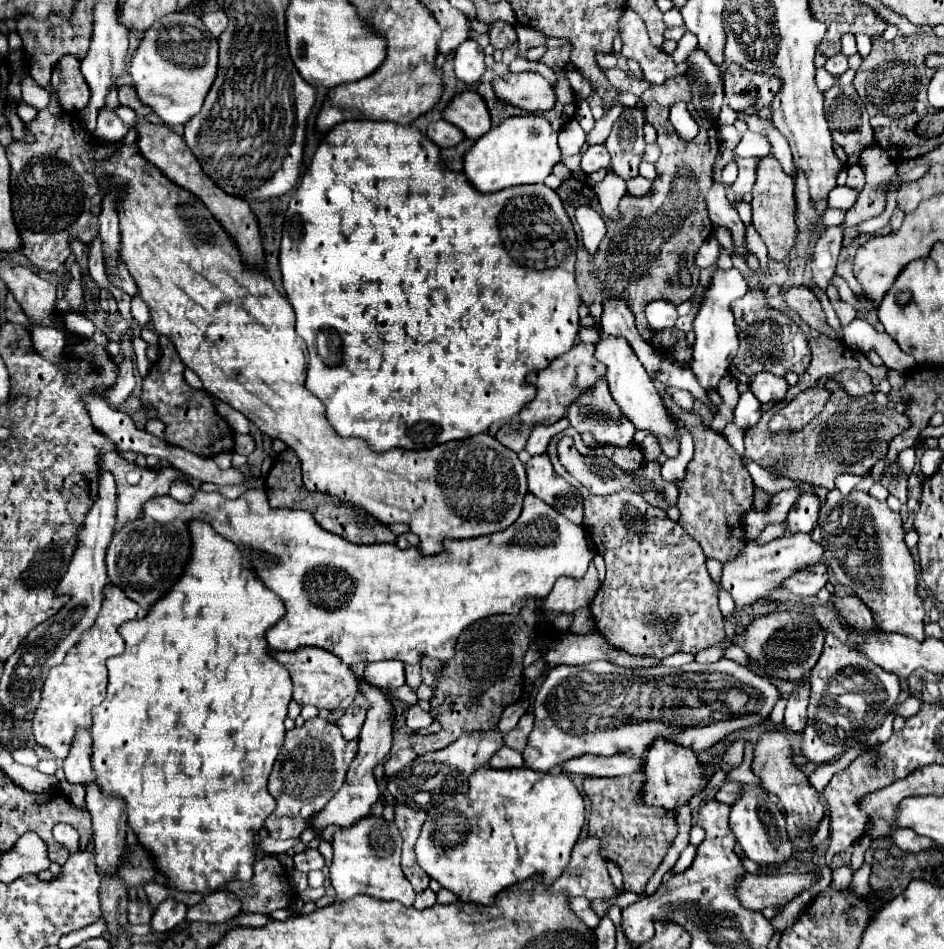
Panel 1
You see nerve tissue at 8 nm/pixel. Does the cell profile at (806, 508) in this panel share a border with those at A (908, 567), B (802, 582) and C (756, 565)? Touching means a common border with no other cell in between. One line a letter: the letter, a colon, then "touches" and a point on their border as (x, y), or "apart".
A: touches (817, 518)
B: apart
C: touches (799, 531)

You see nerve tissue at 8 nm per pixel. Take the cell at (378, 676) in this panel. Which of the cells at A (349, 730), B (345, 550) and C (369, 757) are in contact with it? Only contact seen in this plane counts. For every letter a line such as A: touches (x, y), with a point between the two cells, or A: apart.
A: apart
B: touches (387, 659)
C: touches (371, 685)

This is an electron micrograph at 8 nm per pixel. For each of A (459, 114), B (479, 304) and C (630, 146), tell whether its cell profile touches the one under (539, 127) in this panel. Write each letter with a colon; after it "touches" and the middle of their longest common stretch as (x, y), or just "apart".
A: touches (483, 134)
B: touches (483, 192)
C: apart

